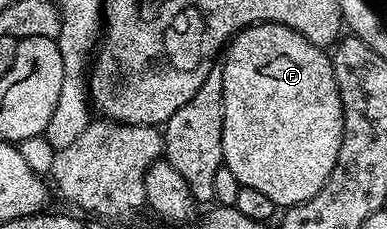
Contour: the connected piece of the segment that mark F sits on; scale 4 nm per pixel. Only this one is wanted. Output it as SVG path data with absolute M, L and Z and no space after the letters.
M251 24L240 29L230 39L219 67L223 74L223 167L235 174L241 186L251 186L262 194L267 194L267 198L271 198L271 202L275 202L278 209L293 208L296 204L306 204L311 198L315 198L315 194L323 190L323 182L327 182L339 158L339 146L343 138L343 106L339 98L339 86L335 86L335 70L330 53L307 42L303 34L282 24Z

